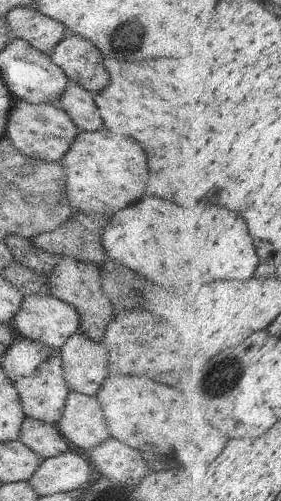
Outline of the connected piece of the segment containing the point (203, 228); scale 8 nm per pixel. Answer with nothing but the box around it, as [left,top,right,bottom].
[103,196,262,288]

